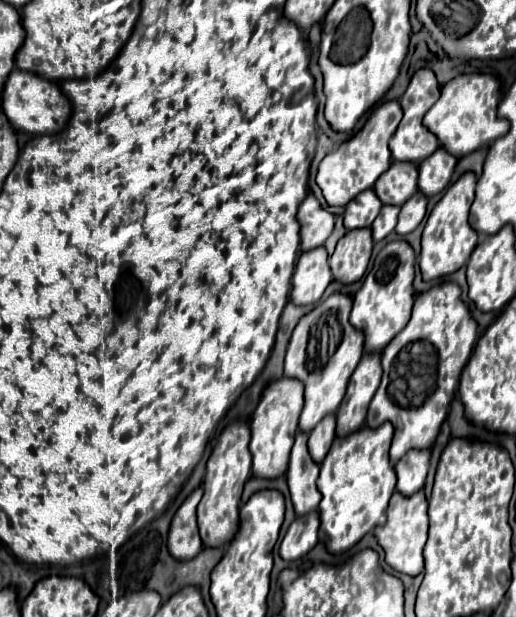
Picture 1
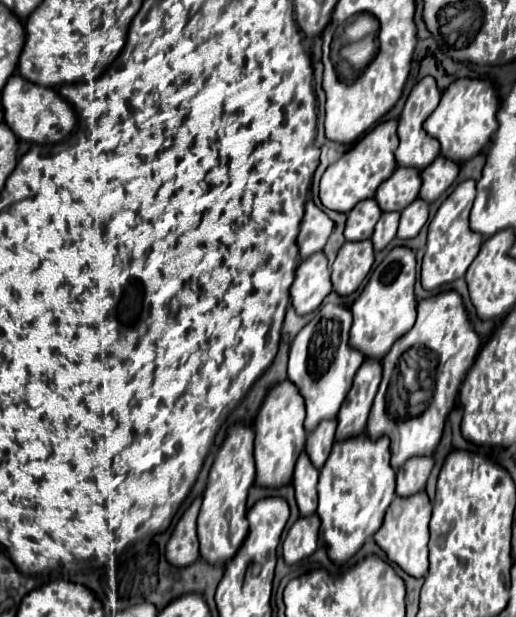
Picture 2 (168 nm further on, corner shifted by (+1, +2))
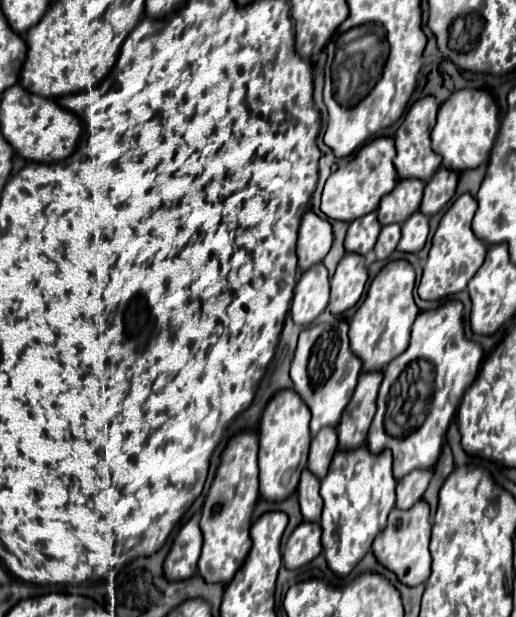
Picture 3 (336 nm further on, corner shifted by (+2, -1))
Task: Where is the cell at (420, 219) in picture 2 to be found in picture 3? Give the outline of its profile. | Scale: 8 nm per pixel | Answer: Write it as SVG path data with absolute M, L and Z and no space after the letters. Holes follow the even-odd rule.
M415 212L401 226L401 240L399 240L397 250L417 254L423 248L427 234L429 234L429 218L421 212Z

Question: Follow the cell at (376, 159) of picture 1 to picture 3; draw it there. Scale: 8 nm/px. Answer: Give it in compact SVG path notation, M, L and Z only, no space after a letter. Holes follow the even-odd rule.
M379 136L361 146L359 152L355 152L355 156L351 158L351 162L339 166L325 182L321 196L321 210L327 214L327 218L351 222L359 216L377 210L381 196L389 194L397 184L397 170L393 158L395 158L393 138Z

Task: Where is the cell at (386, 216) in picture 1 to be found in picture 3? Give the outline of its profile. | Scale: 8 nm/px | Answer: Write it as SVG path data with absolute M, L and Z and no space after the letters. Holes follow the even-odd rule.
M387 224L387 226L383 226L381 234L377 238L377 244L373 248L377 260L389 258L389 254L397 248L399 238L401 238L401 226L399 224Z

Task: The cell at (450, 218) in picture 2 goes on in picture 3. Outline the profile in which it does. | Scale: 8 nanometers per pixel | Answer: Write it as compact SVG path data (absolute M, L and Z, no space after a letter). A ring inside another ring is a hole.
M461 194L451 204L451 208L443 214L439 228L433 236L429 258L423 266L423 278L417 290L423 300L439 300L443 296L465 290L467 282L473 278L473 274L483 264L487 246L479 238L475 238L475 234L471 232L471 220L473 220L475 210L477 210L477 200L471 194Z

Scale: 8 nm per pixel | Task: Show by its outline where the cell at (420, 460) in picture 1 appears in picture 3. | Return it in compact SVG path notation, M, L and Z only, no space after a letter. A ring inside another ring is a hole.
M417 470L409 472L409 476L403 476L397 482L397 508L409 510L415 502L419 502L431 476L433 476L431 470Z

